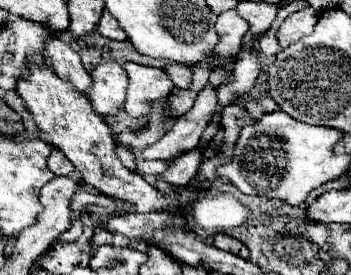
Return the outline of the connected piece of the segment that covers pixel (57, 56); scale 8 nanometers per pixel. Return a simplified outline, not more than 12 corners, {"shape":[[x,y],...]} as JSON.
{"shape":[[61,39],[45,43],[47,59],[61,79],[81,93],[91,77],[77,51]]}

